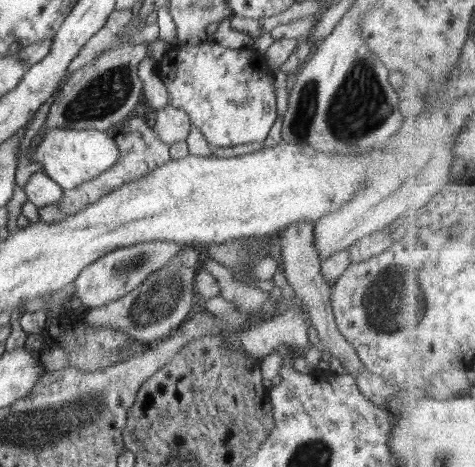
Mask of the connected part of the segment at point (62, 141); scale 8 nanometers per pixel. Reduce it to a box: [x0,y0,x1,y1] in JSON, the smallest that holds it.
[31,128,120,193]

